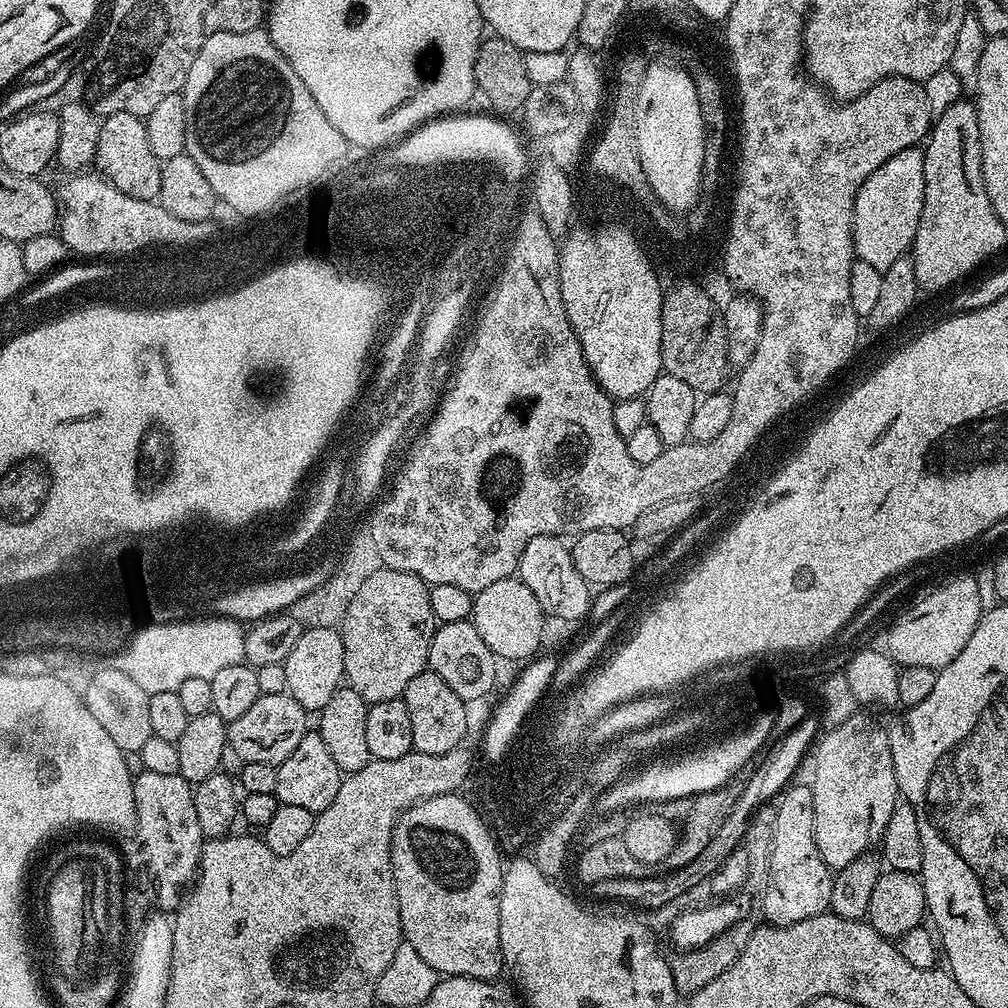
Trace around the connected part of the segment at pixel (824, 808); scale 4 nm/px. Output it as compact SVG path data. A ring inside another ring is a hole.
M857 714L846 718L838 726L828 728L819 737L814 748L812 760L812 780L810 787L814 798L814 842L818 846L818 854L822 854L822 862L833 870L850 866L859 856L865 855L872 843L881 839L884 827L894 813L898 803L898 789L894 774L894 758L890 754L890 738L888 728L868 716Z

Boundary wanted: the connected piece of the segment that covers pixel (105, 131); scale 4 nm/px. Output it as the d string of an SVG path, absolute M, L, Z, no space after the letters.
M110 114L100 120L94 168L111 182L113 188L122 190L122 194L130 194L130 198L156 200L162 190L161 163L154 150L150 150L146 126L141 117L134 114Z

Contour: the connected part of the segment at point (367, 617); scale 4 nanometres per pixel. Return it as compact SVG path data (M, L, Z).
M384 567L379 569L376 573L370 574L370 576L362 582L362 586L358 587L354 596L350 598L349 608L346 610L344 620L341 622L338 629L340 637L342 638L342 646L344 647L344 678L347 687L352 688L359 694L368 705L403 697L406 686L410 686L410 681L412 681L413 678L418 678L418 674L422 674L428 668L430 642L434 638L434 634L438 627L436 619L434 618L434 612L430 610L430 594L428 593L428 589L429 585L425 584L422 578Z

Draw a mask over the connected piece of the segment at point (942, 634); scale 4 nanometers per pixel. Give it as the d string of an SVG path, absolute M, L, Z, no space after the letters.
M975 575L960 576L949 584L933 590L924 596L913 608L908 608L892 624L888 632L886 652L897 665L904 668L928 667L939 670L958 654L962 654L962 646L970 642L970 634L978 626L982 609L978 602L978 582Z

